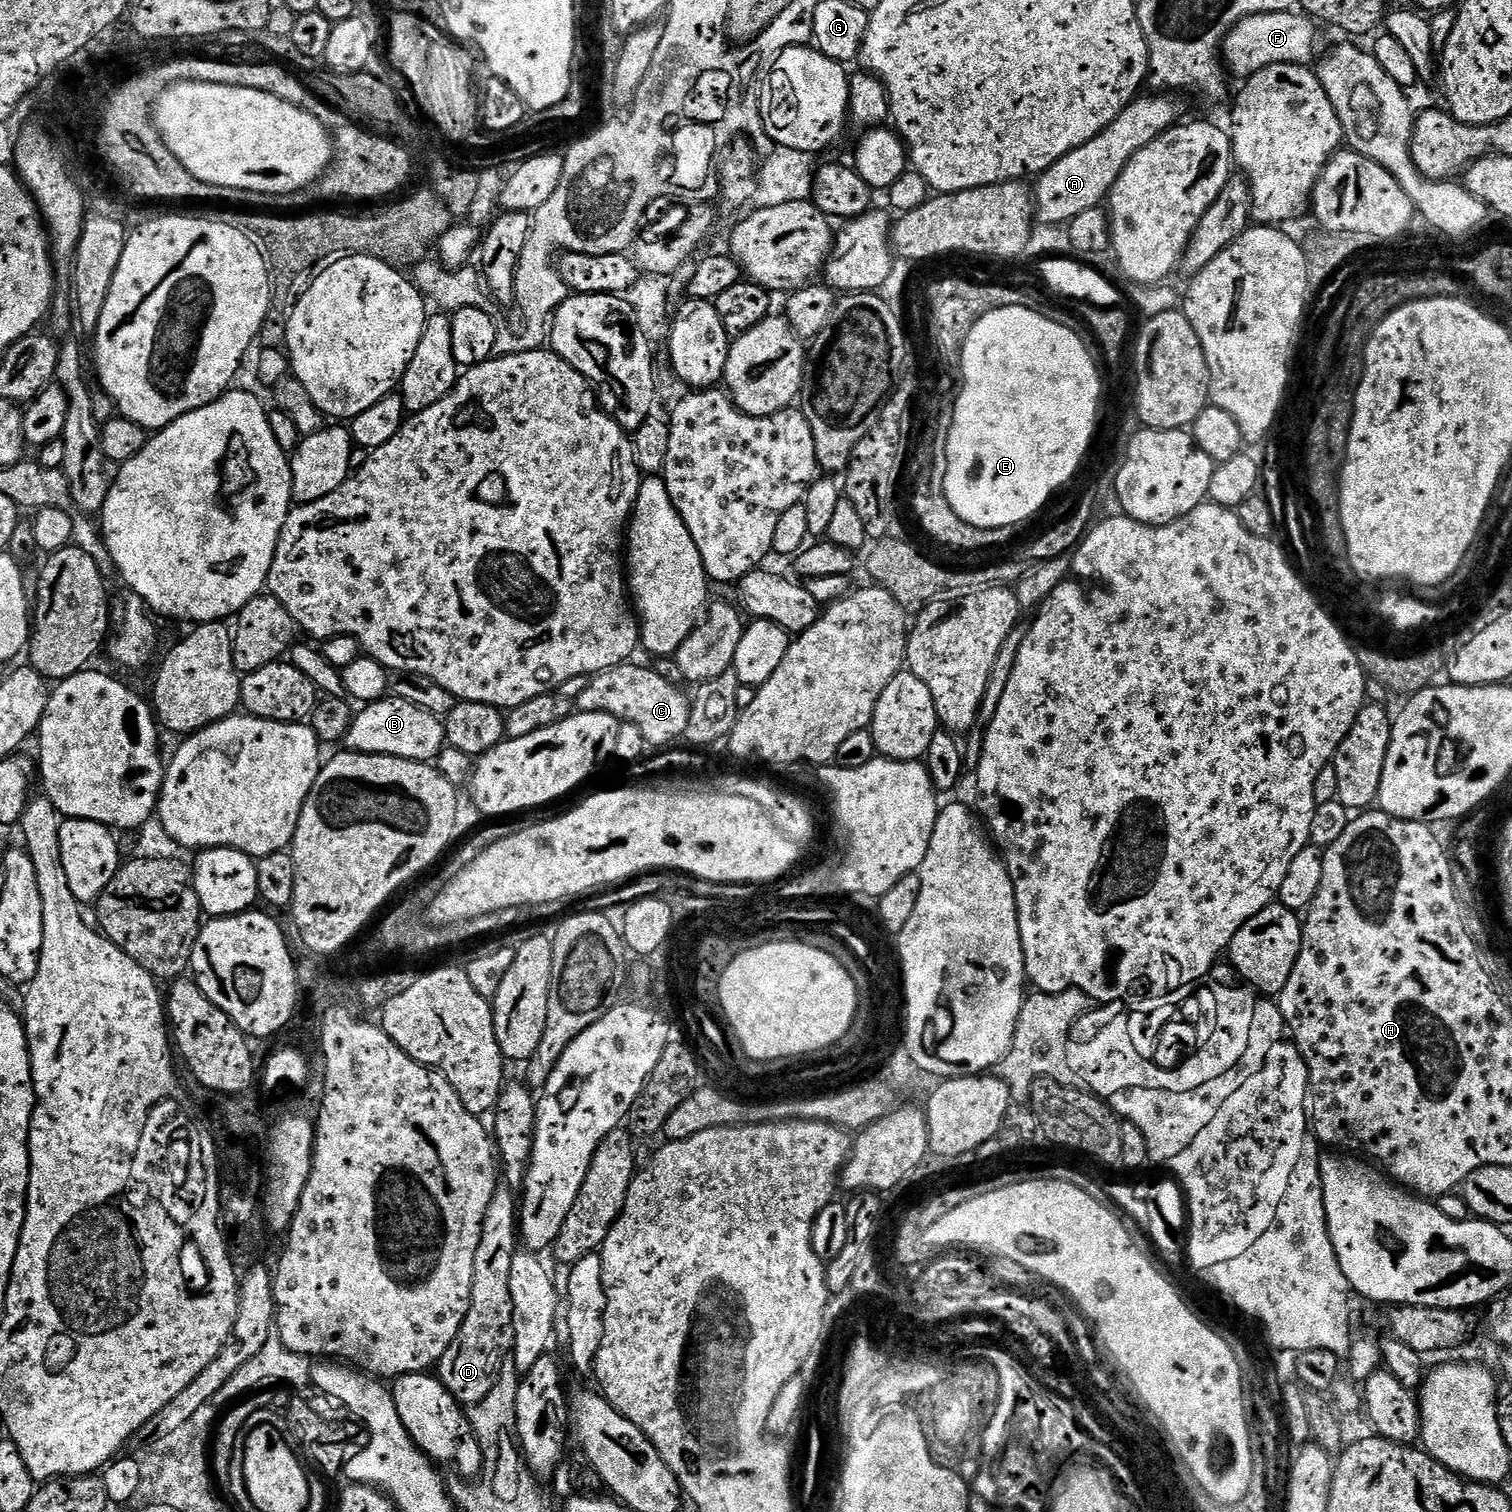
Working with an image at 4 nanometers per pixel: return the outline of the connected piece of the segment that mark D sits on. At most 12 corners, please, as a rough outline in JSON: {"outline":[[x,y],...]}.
{"outline":[[500,1186],[474,1254],[470,1310],[438,1365],[461,1405],[512,1351],[518,1196]]}

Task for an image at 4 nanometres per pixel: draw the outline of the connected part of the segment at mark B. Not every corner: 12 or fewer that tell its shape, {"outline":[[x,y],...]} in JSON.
{"outline":[[385,698],[353,715],[353,752],[435,761],[441,717]]}

